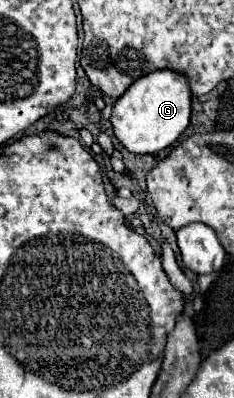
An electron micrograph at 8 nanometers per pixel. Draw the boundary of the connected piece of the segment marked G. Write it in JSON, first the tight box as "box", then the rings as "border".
{"box":[111,69,191,155],"border":[[[159,69],[137,79],[115,103],[111,125],[115,137],[123,143],[125,149],[137,155],[157,153],[165,147],[171,147],[179,135],[187,129],[191,115],[191,89],[183,73],[173,73],[171,69]]]}

